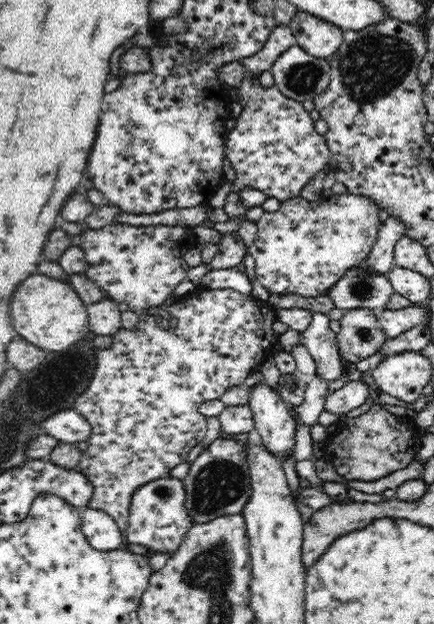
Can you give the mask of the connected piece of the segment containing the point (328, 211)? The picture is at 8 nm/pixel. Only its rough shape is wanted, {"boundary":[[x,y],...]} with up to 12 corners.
{"boundary":[[301,196],[256,222],[257,282],[323,296],[379,238],[379,207]]}

